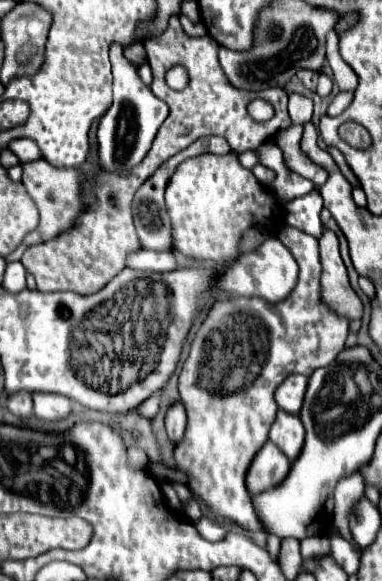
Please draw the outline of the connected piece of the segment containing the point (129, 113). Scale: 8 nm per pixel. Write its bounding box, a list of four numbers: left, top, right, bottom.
[98,43,168,173]

